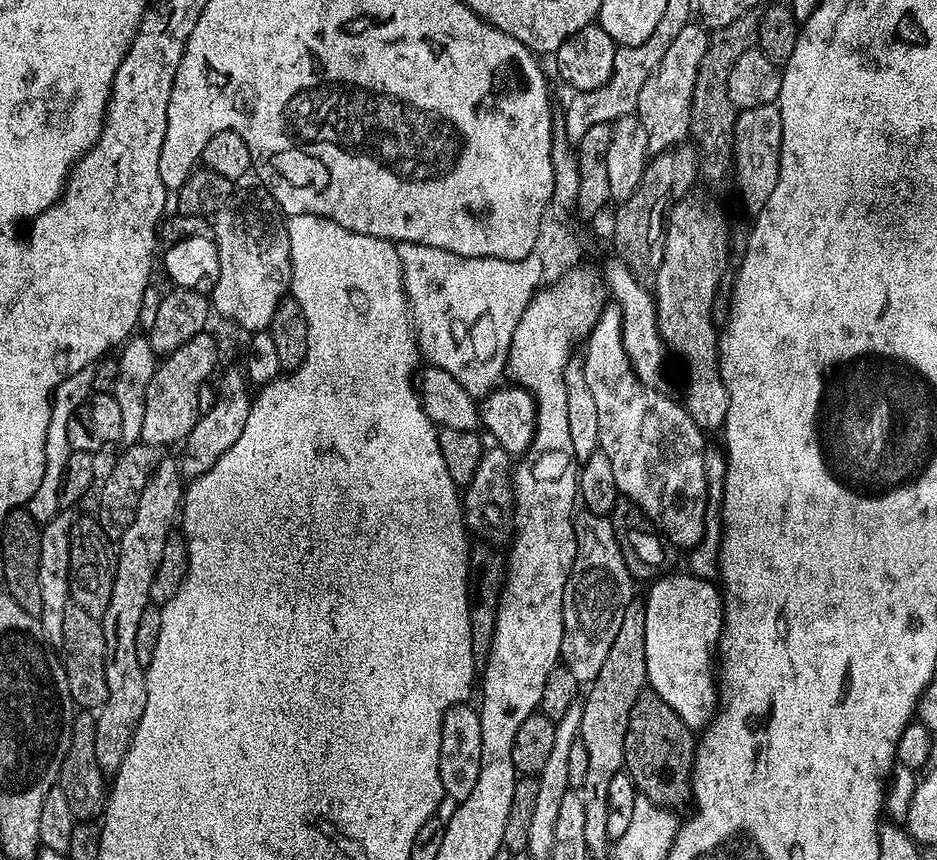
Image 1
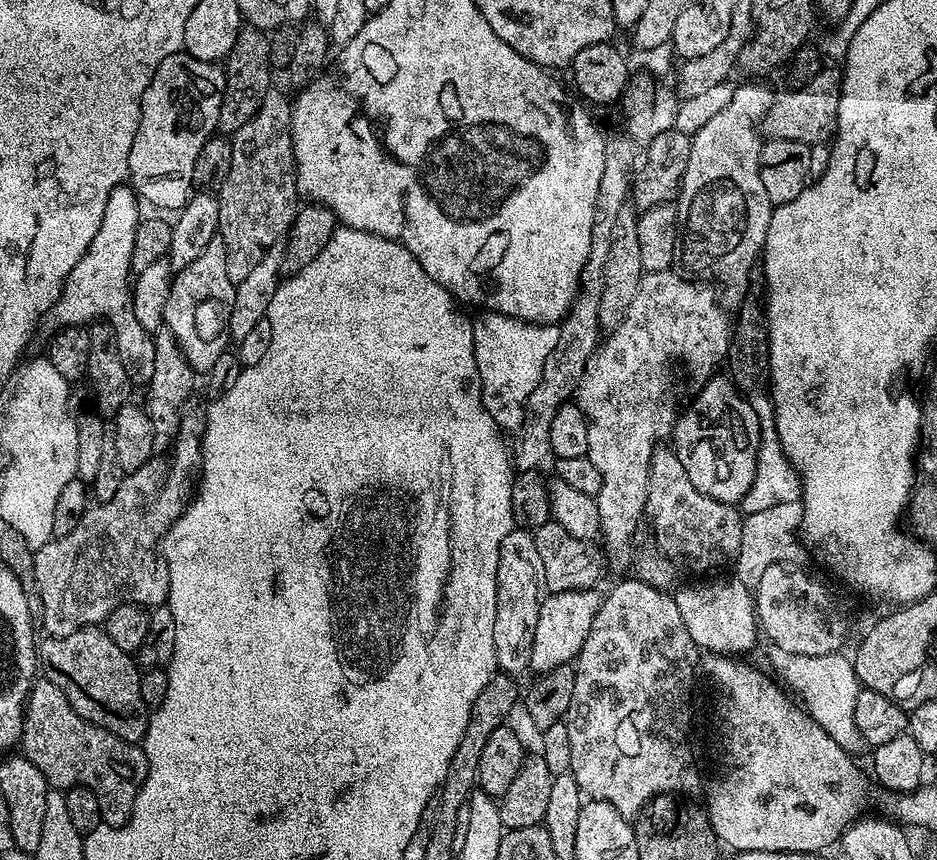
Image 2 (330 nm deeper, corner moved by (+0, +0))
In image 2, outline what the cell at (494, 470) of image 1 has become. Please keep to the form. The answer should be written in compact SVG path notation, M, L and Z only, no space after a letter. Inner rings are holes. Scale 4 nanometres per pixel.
M513 527L498 550L498 578L496 579L496 613L494 614L494 650L496 667L513 678L530 668L530 650L534 646L534 630L538 630L540 601L545 595L544 567L538 554L536 537L531 531Z

